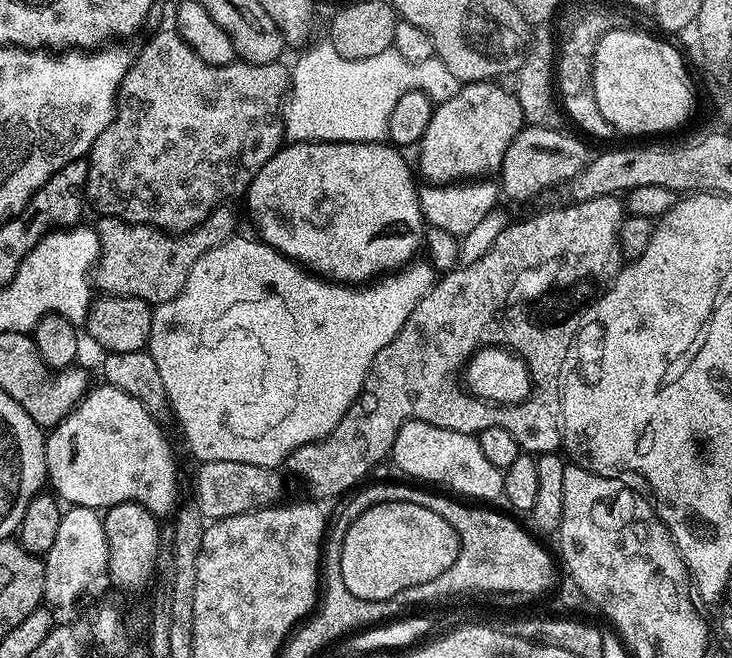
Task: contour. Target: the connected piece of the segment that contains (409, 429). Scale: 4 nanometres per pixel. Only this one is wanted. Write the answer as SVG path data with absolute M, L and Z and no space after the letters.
M417 420L406 422L402 430L398 430L398 438L394 438L390 460L398 466L398 470L402 470L402 474L409 481L423 482L428 486L445 484L449 488L445 488L449 493L459 494L472 502L492 502L488 500L496 499L499 501L504 494L504 473L484 457L477 437L458 434L442 426L430 426L430 422L418 422Z

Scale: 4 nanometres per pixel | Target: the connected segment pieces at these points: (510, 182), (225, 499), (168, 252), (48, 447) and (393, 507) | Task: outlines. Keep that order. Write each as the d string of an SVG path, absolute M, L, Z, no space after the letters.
M521 128L514 142L510 142L498 169L498 184L503 195L505 192L512 200L528 200L555 184L567 185L590 159L590 151L583 144L585 141L579 135L576 136L558 128Z
M213 460L203 461L199 467L196 472L194 497L201 507L205 521L211 522L254 512L258 508L267 508L281 499L279 498L281 473L275 468L250 466L244 462L214 462Z
M217 206L197 228L189 232L162 232L148 224L131 224L117 216L100 216L94 227L100 243L100 259L94 269L94 284L104 296L125 296L158 305L170 302L186 286L194 262L237 235L232 206Z
M107 382L89 387L79 401L66 414L61 424L47 433L44 453L48 467L48 480L51 491L65 505L77 508L95 508L107 510L115 504L133 500L135 504L146 506L158 518L171 513L177 507L176 498L176 462L172 458L172 448L164 437L162 429L156 425L157 417L122 390L110 386Z
M386 502L370 506L370 510L361 512L360 516L346 530L346 538L340 547L342 562L342 582L346 582L346 590L363 600L385 600L407 588L419 583L438 578L450 566L460 553L460 539L442 518L442 514L434 514L434 510L426 510L426 506L414 506L414 502Z

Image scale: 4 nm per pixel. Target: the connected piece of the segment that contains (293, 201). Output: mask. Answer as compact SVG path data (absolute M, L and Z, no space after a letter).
M388 142L285 143L258 170L246 193L248 212L260 231L259 239L313 273L338 282L362 282L366 276L403 267L419 248L421 251L426 221L420 215L418 184L412 181L412 172L399 154Z

